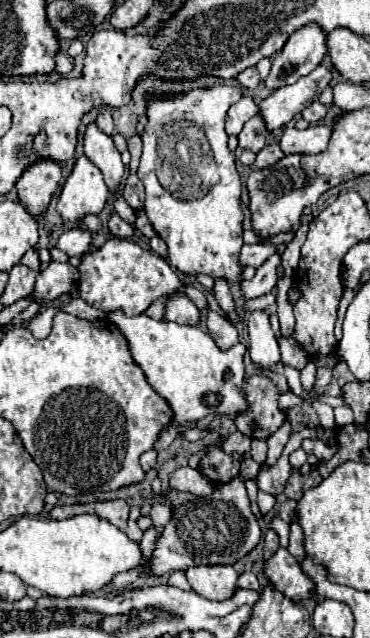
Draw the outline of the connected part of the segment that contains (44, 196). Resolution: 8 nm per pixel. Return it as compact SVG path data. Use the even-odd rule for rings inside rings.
M44 159L34 163L24 171L20 181L16 183L18 189L18 201L34 213L34 217L42 217L48 209L48 203L58 189L58 183L62 179L62 169L52 159Z

